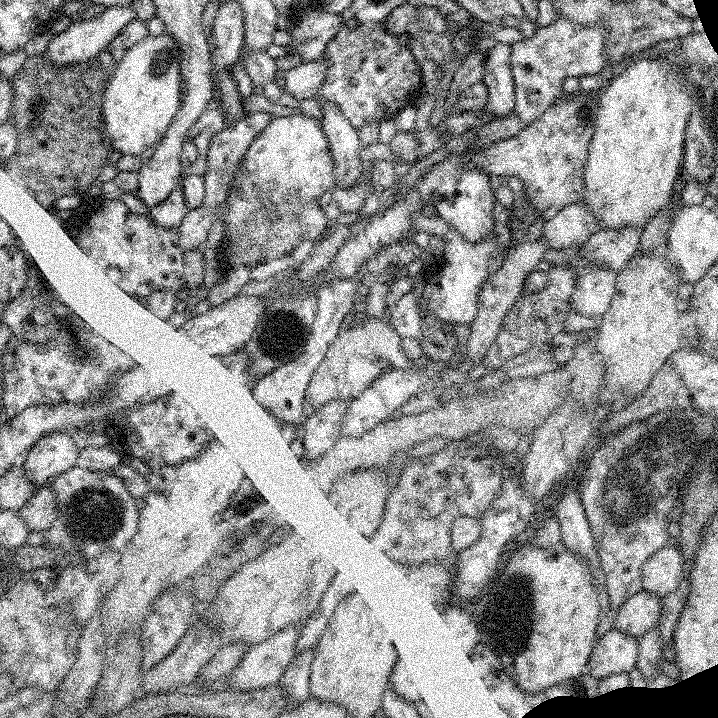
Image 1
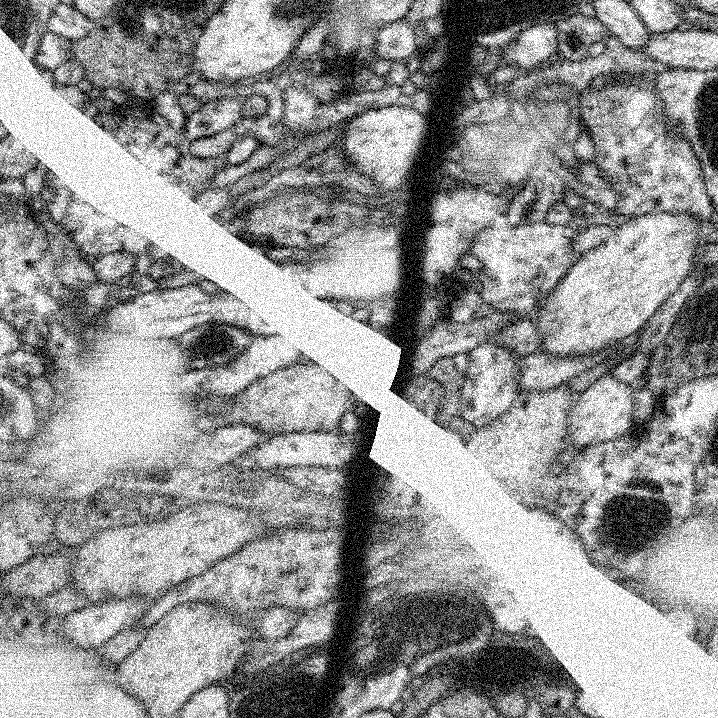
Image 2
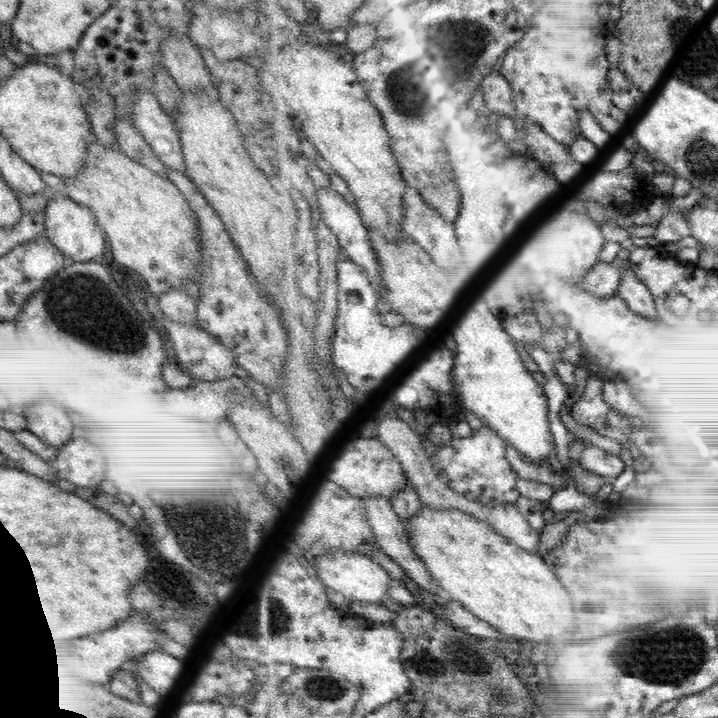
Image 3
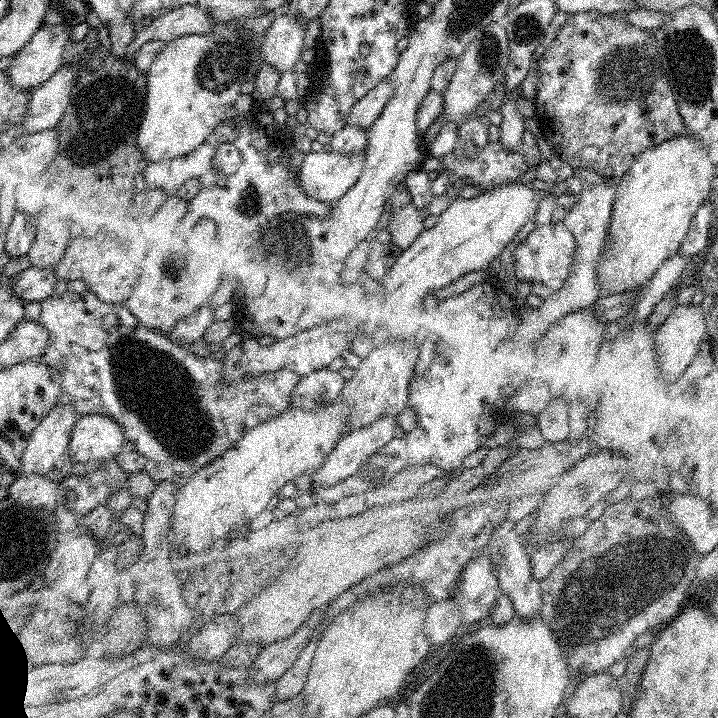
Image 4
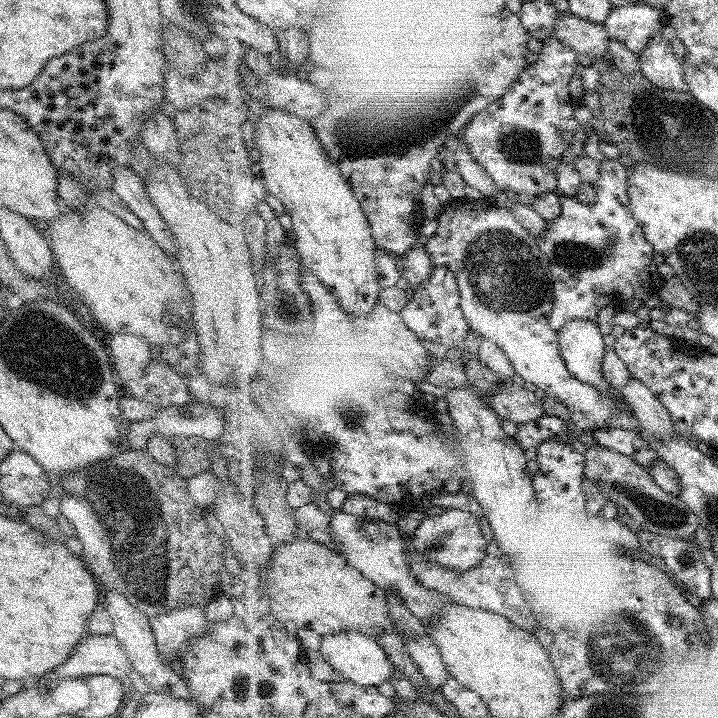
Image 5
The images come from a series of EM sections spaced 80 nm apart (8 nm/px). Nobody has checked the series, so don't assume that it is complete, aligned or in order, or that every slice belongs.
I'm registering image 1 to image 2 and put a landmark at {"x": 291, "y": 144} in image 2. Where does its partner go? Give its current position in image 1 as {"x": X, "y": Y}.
{"x": 229, "y": 173}

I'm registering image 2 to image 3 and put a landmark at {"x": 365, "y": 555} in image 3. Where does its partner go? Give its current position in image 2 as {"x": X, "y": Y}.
{"x": 589, "y": 389}

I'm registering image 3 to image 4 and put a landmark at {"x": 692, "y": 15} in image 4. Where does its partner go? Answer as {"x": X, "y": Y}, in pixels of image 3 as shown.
{"x": 707, "y": 669}

